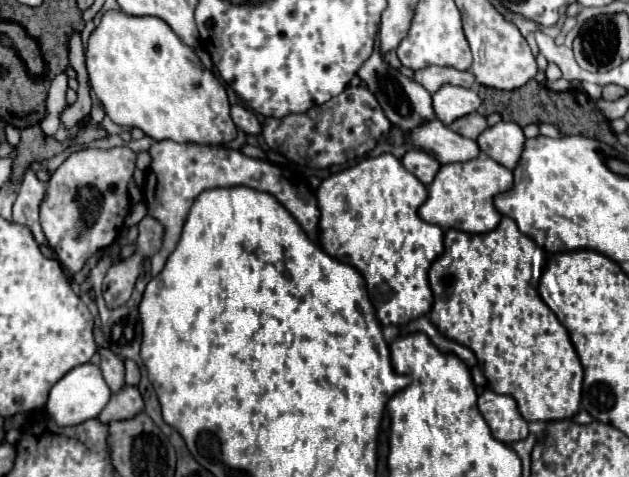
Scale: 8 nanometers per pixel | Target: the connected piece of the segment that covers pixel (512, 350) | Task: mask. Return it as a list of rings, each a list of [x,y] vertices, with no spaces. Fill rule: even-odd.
[[[502,217],[498,227],[488,233],[474,235],[448,229],[444,233],[444,253],[428,271],[434,293],[430,321],[440,335],[474,351],[492,391],[512,395],[526,421],[560,421],[572,419],[578,413],[584,371],[568,331],[538,293],[540,261],[544,261],[544,251],[530,237],[522,235],[510,217]]]

